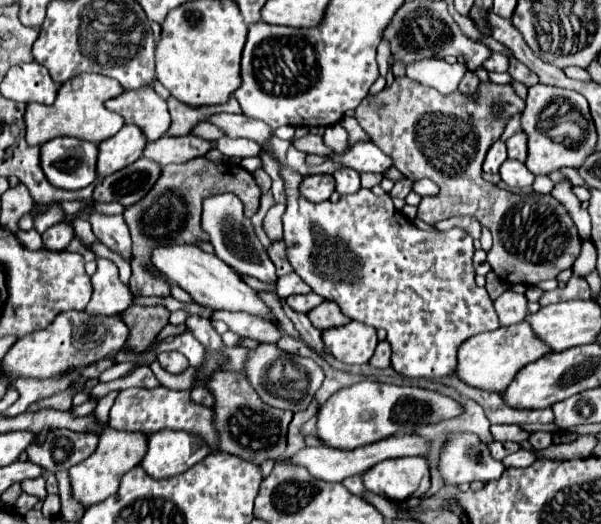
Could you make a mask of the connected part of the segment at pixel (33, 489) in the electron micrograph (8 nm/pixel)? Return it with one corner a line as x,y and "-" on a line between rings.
34,477
34,479
28,479
28,481
22,481
22,491
38,497
40,501
44,501
46,495
48,495
46,487
44,487
44,477

